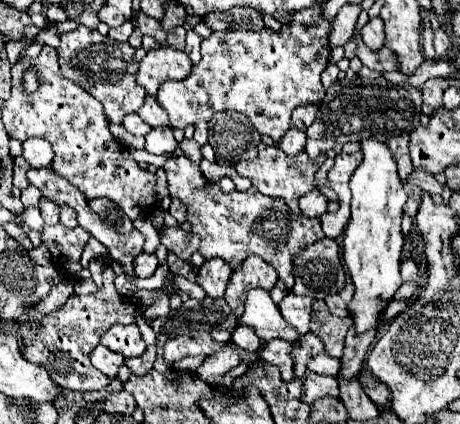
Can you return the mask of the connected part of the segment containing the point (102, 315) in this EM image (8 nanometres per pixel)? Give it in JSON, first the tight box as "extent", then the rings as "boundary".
{"extent":[21,268,135,392],"boundary":[[[105,268],[101,290],[89,296],[79,296],[79,294],[71,296],[57,312],[51,312],[43,318],[43,324],[39,326],[39,330],[37,326],[33,326],[29,330],[23,328],[21,332],[23,344],[25,344],[23,356],[31,360],[33,364],[43,364],[51,380],[55,380],[55,384],[59,384],[61,388],[85,392],[85,390],[101,390],[111,382],[111,378],[103,376],[91,364],[89,354],[99,344],[99,338],[103,332],[107,332],[107,328],[111,328],[113,324],[135,322],[135,306],[123,302],[123,298],[113,286],[113,280],[115,280],[115,272],[111,268]]]}

